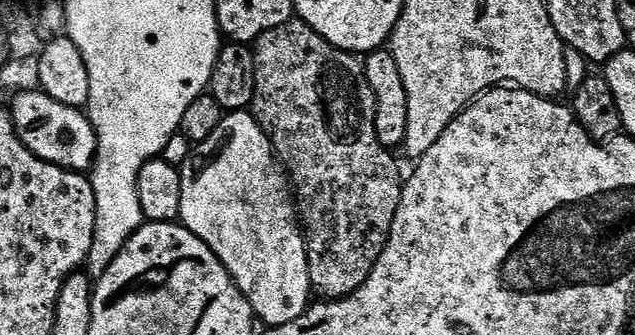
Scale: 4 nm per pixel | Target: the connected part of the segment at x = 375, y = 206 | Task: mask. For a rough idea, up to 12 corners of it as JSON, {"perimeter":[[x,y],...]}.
{"perimeter":[[300,18],[259,36],[254,121],[310,287],[372,274],[404,176],[363,61]]}

